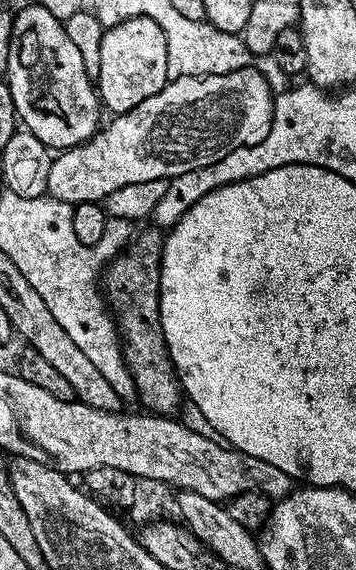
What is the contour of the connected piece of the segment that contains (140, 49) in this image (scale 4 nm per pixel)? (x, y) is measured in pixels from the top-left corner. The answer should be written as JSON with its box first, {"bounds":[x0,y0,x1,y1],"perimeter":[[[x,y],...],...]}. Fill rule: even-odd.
{"bounds":[96,17,168,116],"perimeter":[[[132,17],[103,30],[96,90],[103,108],[111,116],[128,113],[128,109],[136,109],[140,101],[156,97],[167,82],[168,45],[164,41],[164,29],[160,29],[156,21],[148,17]]]}

